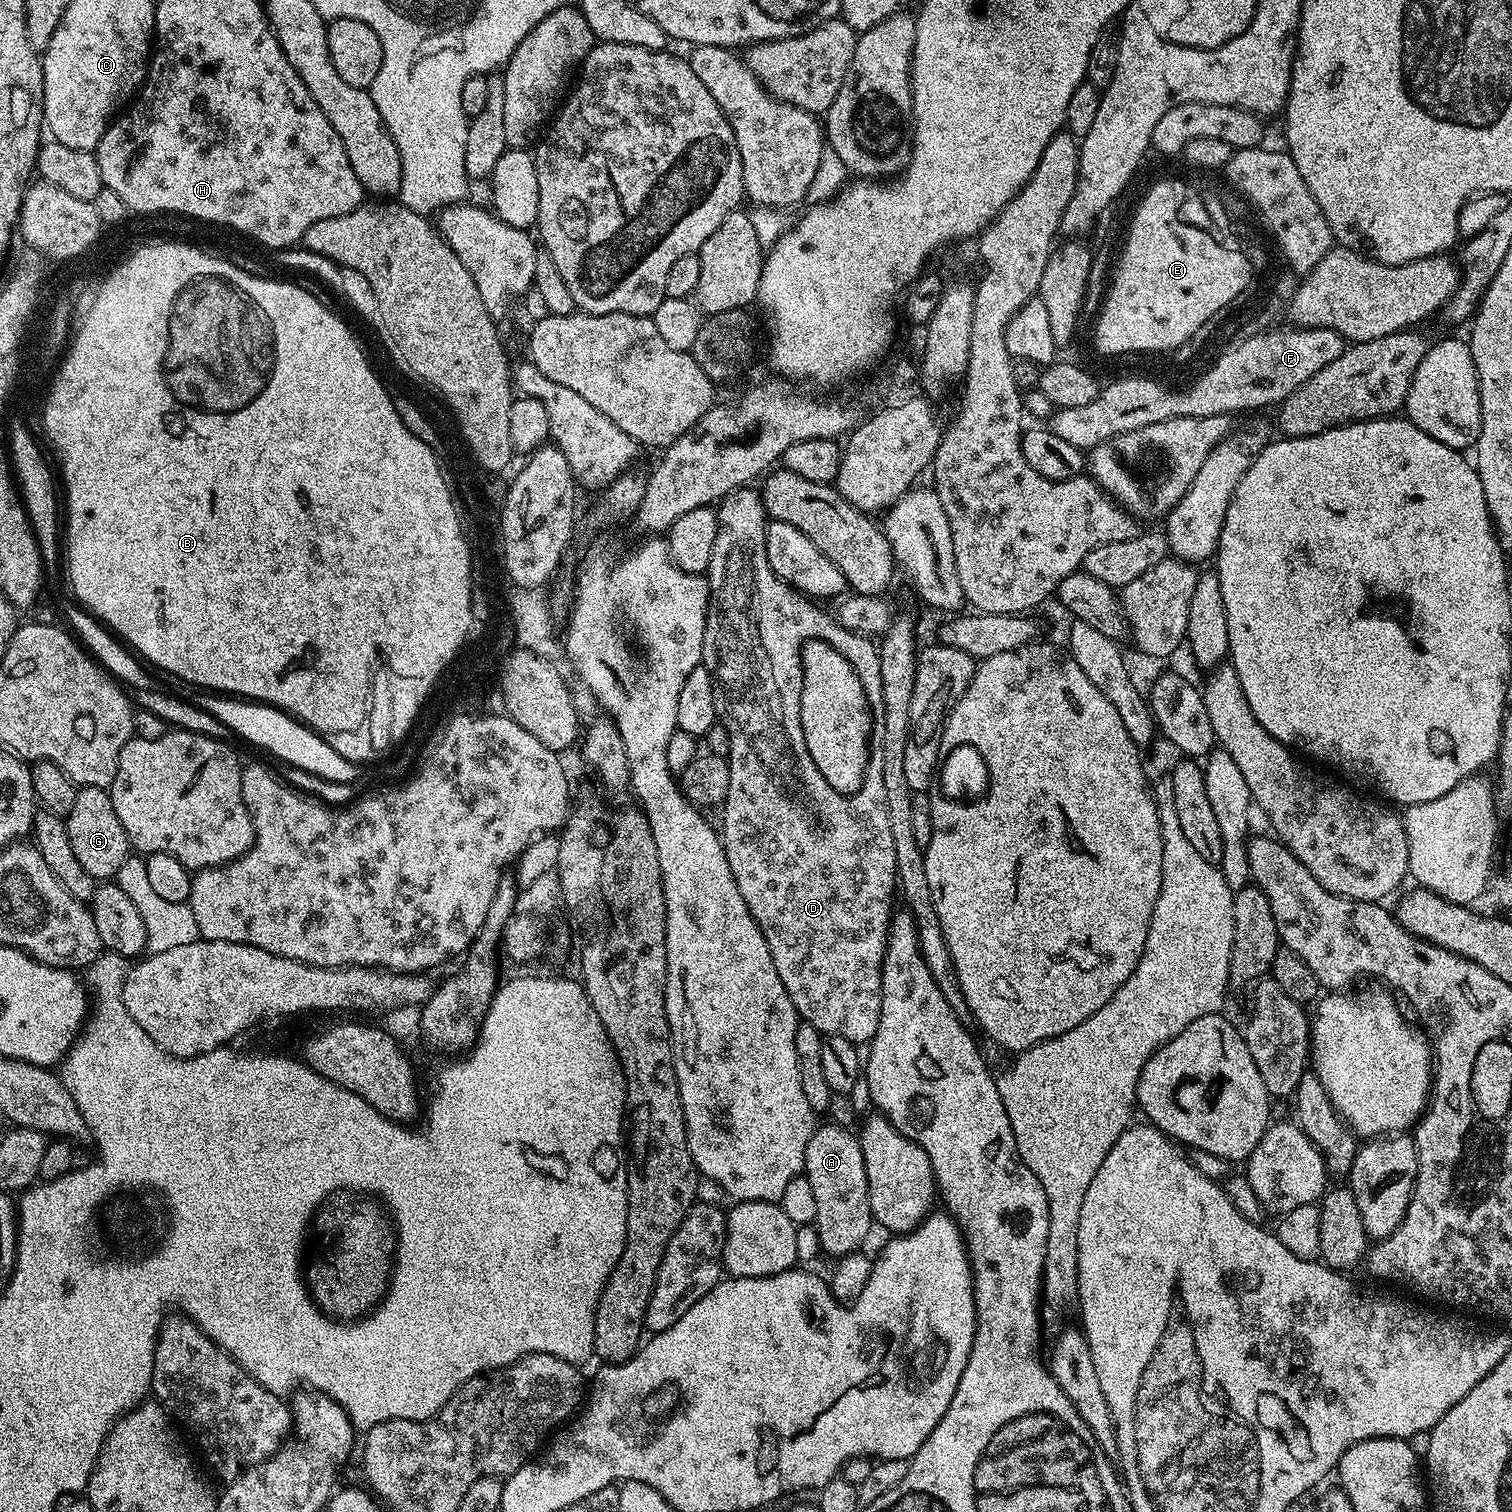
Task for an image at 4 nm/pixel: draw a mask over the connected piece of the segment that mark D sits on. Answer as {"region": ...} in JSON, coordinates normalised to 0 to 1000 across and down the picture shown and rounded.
{"region":[[[499,322],[487,323],[483,328],[479,329],[474,339],[474,355],[472,365],[470,366],[470,374],[467,379],[470,396],[468,408],[466,417],[465,441],[471,447],[471,453],[474,460],[474,472],[476,478],[479,479],[478,483],[481,487],[481,509],[483,509],[483,522],[480,525],[478,536],[479,536],[479,548],[478,555],[480,562],[480,570],[483,570],[483,575],[485,578],[485,583],[488,583],[488,589],[491,594],[493,594],[493,599],[501,610],[504,618],[507,620],[507,626],[509,626],[509,634],[512,634],[512,642],[515,642],[515,647],[517,647],[517,652],[520,652],[520,657],[522,657],[522,663],[525,663],[526,671],[531,677],[540,680],[546,686],[556,685],[563,690],[571,692],[576,688],[581,681],[581,676],[583,671],[583,642],[585,632],[587,628],[587,620],[590,612],[590,592],[593,592],[594,584],[592,571],[591,554],[589,549],[591,538],[587,536],[586,530],[586,520],[583,520],[583,507],[574,513],[574,521],[567,524],[569,529],[556,529],[556,524],[550,524],[542,513],[540,513],[540,508],[537,508],[537,503],[534,503],[534,497],[532,497],[532,489],[529,489],[529,479],[526,479],[526,463],[530,463],[530,439],[526,439],[526,426],[529,426],[532,421],[544,421],[550,423],[556,429],[556,433],[562,435],[566,434],[579,435],[580,427],[575,421],[563,418],[553,412],[542,402],[539,402],[536,396],[532,396],[524,387],[515,383],[509,372],[507,369],[507,351],[509,344],[505,337],[505,332]]]}

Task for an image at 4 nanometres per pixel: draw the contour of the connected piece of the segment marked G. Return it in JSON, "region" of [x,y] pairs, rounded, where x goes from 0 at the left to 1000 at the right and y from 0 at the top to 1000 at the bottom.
{"region":[[[54,521],[49,528],[49,534],[42,543],[46,552],[46,560],[52,570],[54,570],[54,575],[60,578],[64,583],[71,583],[81,575],[81,570],[86,565],[86,559],[83,554],[83,549],[81,549],[81,544],[78,544],[78,538],[75,538],[75,530],[72,522]]]}

